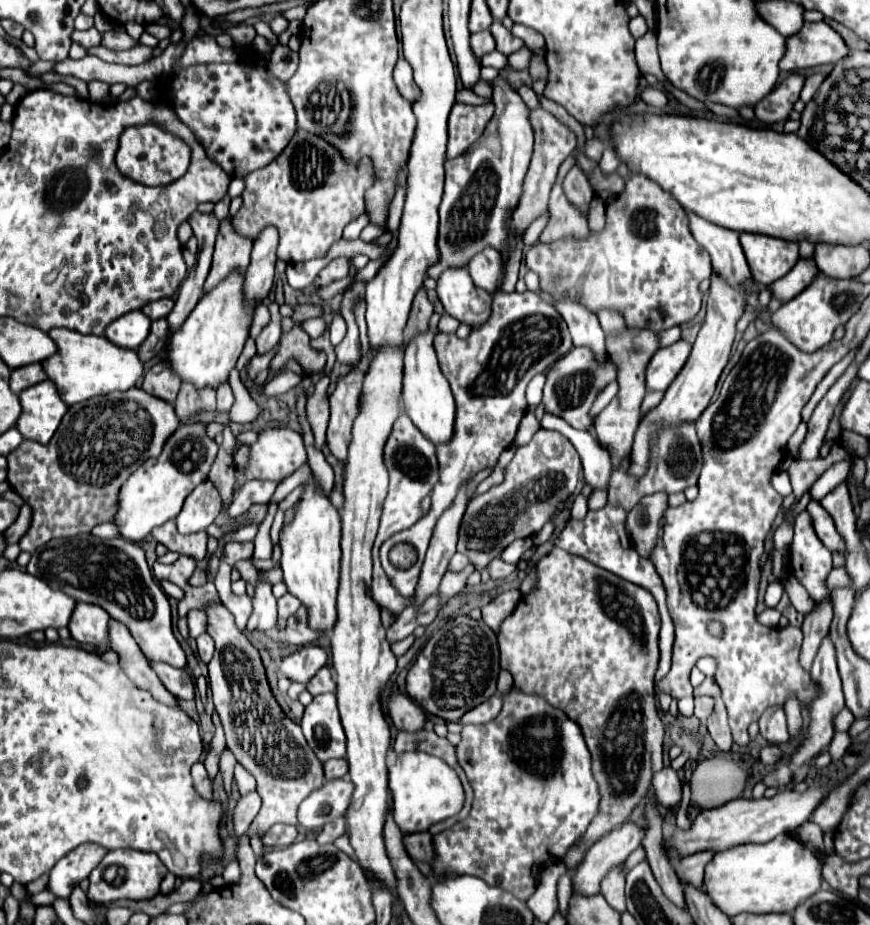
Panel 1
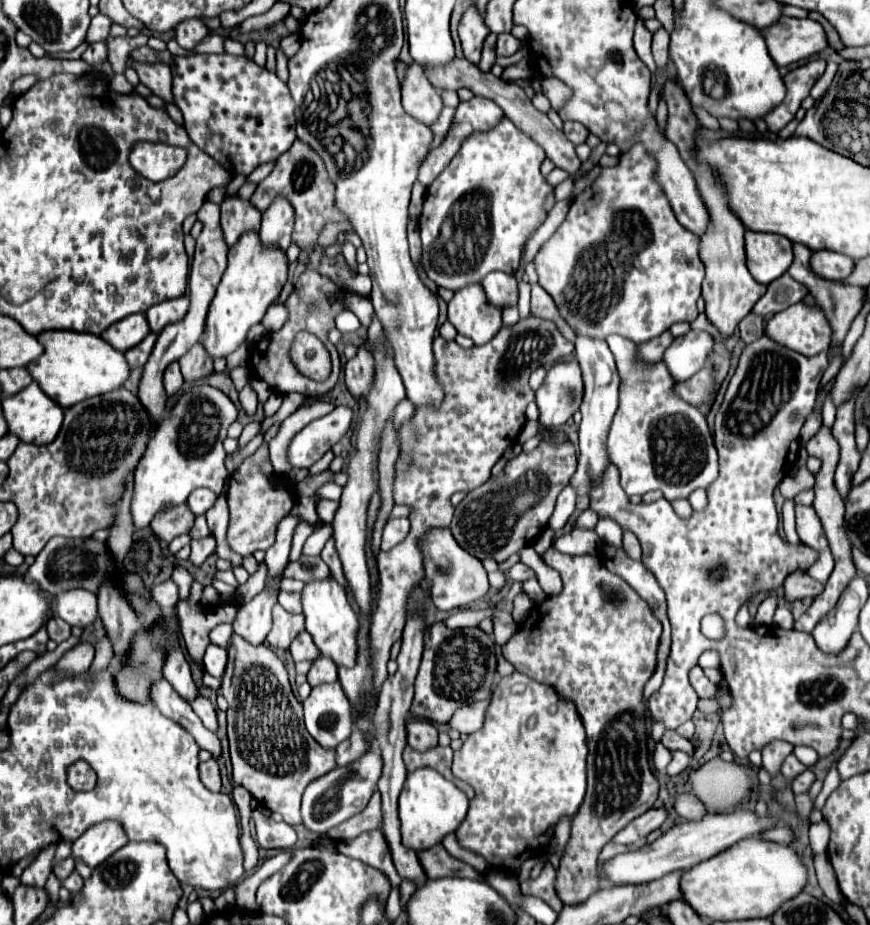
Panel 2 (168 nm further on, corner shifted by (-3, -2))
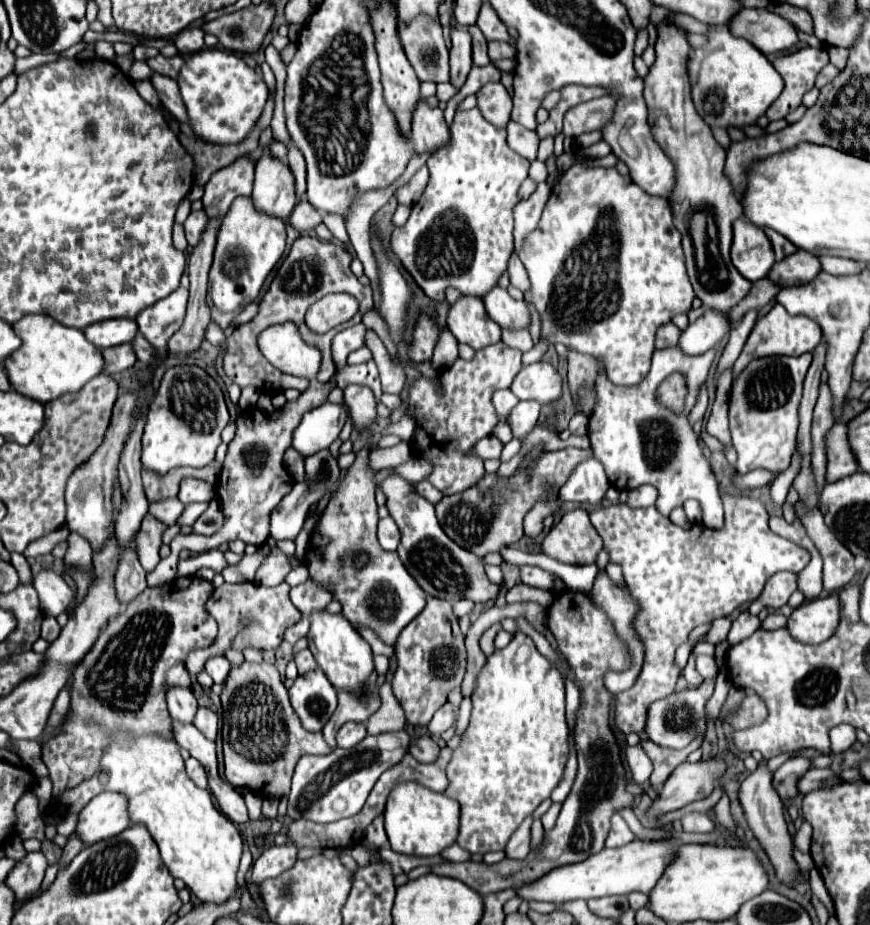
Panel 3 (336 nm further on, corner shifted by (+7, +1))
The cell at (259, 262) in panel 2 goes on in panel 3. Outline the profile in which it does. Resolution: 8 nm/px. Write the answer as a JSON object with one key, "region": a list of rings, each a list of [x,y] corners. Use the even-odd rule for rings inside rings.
{"region":[[[236,199],[232,203],[232,209],[222,219],[222,225],[218,229],[218,241],[214,251],[214,263],[210,269],[210,283],[208,283],[208,295],[212,301],[212,307],[218,311],[212,311],[212,321],[226,329],[232,325],[232,321],[244,311],[248,303],[252,303],[270,275],[270,271],[280,261],[282,253],[286,249],[286,223],[276,221],[274,217],[264,217],[262,213],[256,213],[252,199]]]}

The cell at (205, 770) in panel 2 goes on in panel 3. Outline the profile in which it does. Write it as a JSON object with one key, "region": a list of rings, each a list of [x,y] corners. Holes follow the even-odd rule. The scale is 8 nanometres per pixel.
{"region":[[[188,759],[186,761],[186,773],[188,773],[188,777],[200,787],[200,789],[206,789],[206,785],[208,785],[208,781],[206,781],[206,771],[204,771],[204,767],[200,765],[200,761],[196,761],[196,759]]]}

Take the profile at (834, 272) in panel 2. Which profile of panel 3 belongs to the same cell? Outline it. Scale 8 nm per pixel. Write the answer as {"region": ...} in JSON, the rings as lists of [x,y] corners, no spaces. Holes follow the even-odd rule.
{"region":[[[798,249],[788,259],[776,263],[772,267],[772,273],[768,273],[768,277],[780,283],[782,287],[792,287],[792,285],[802,285],[812,281],[820,271],[822,271],[822,263],[818,255]]]}

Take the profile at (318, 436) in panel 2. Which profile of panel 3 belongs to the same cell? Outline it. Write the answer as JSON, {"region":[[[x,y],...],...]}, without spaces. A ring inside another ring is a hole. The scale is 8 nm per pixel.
{"region":[[[326,403],[304,413],[300,425],[292,433],[292,449],[308,457],[316,451],[328,449],[346,423],[346,407]]]}

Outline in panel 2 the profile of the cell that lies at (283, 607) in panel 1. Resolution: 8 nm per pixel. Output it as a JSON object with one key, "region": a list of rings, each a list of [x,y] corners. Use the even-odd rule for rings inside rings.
{"region":[[[282,592],[282,594],[278,596],[278,602],[280,602],[288,612],[302,612],[302,594]]]}

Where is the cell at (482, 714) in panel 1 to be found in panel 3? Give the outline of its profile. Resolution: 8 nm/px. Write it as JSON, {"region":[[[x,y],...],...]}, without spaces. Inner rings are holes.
{"region":[[[446,703],[434,713],[428,729],[430,729],[432,735],[440,735],[446,729],[450,729],[454,725],[454,721],[456,721],[456,707],[452,703]]]}

